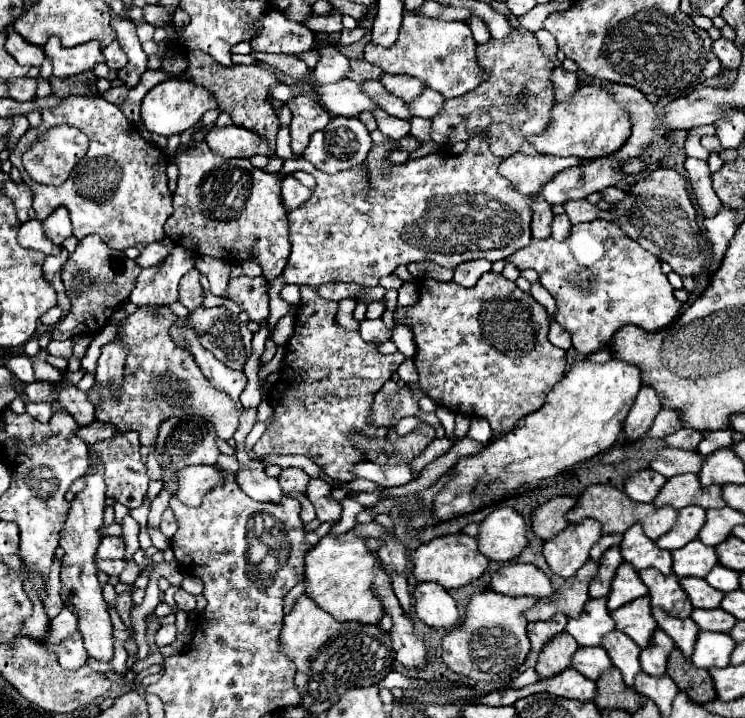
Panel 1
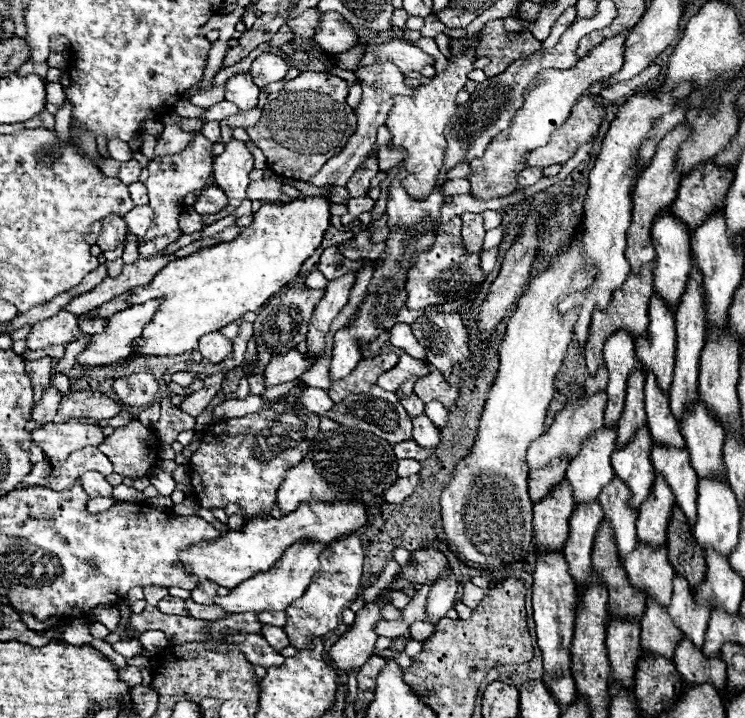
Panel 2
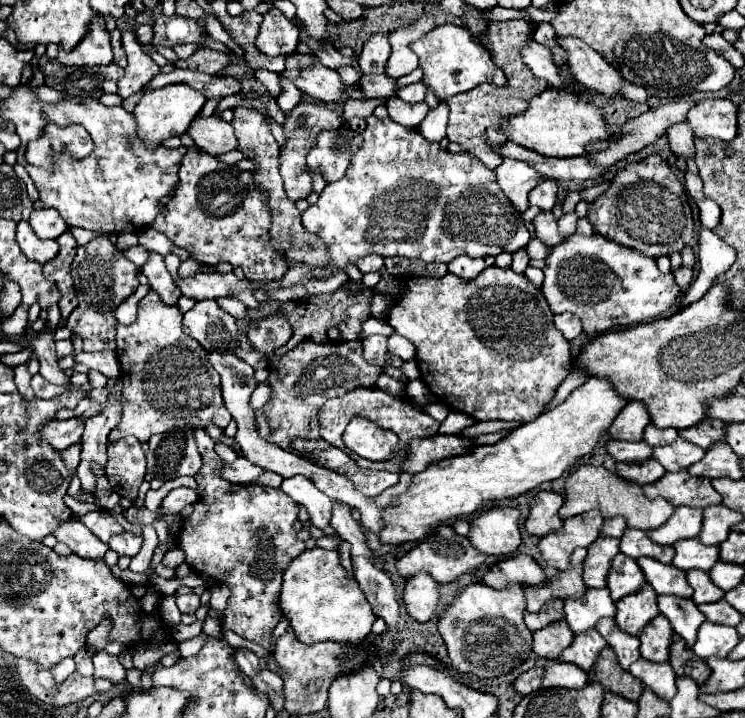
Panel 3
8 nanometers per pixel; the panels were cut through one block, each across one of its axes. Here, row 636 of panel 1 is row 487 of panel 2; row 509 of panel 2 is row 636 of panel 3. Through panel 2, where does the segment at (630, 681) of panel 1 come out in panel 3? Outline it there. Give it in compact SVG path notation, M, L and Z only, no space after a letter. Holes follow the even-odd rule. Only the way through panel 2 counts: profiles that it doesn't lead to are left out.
M612 618L600 620L600 624L596 624L596 630L602 634L602 638L608 642L608 646L616 652L618 662L624 670L628 670L630 664L634 664L640 658L638 638L632 638L626 632L620 632Z

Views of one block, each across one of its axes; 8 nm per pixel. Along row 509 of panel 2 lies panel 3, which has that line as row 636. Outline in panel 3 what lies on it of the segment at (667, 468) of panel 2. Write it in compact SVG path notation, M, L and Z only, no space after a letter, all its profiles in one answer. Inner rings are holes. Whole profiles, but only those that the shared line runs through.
M658 596L660 614L668 618L674 632L680 634L686 644L692 648L696 642L698 626L704 622L704 614L692 604L692 600L678 598L678 596Z

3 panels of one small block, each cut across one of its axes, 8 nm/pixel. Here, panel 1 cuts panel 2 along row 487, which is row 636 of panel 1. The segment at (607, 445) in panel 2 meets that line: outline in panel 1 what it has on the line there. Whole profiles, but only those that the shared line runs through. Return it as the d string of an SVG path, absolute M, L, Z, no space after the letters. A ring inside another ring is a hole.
M590 598L582 614L568 620L566 632L578 642L578 646L600 646L602 638L614 630L614 620L606 608L606 598Z

